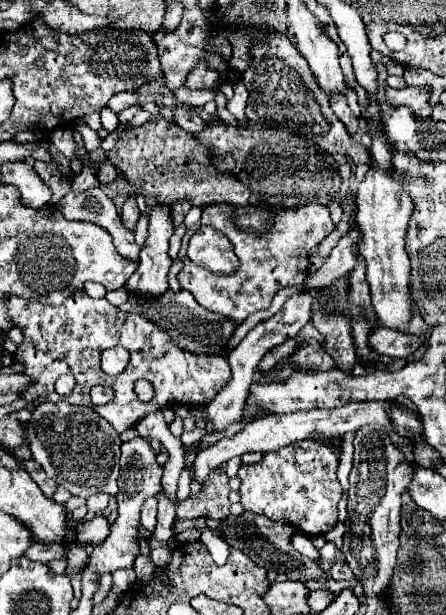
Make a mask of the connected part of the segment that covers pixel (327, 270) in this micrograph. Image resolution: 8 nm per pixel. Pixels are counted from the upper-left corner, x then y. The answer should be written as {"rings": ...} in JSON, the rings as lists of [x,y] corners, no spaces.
{"rings":[[[358,227],[354,229],[354,233],[350,233],[350,237],[342,237],[340,243],[332,249],[330,257],[324,261],[324,265],[304,279],[302,283],[304,291],[326,291],[340,277],[344,277],[348,269],[356,265],[356,251],[360,245],[360,237],[362,235],[358,233]]]}

